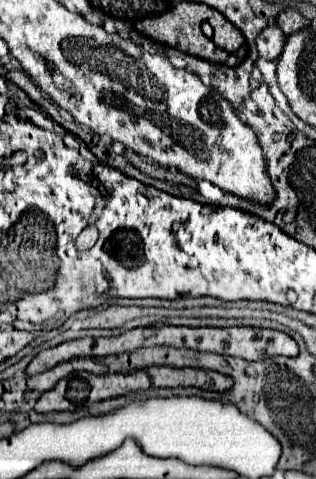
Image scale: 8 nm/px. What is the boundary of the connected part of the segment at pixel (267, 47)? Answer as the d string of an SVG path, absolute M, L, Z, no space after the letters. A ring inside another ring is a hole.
M268 24L256 38L256 46L258 46L258 54L264 60L276 60L282 54L286 36L282 34L282 30L276 24Z

